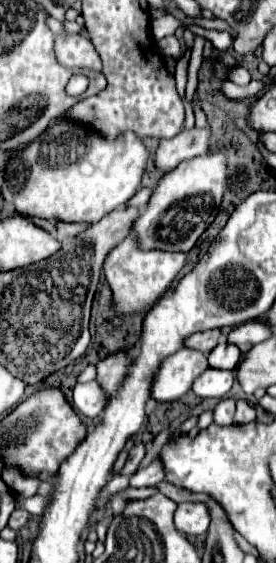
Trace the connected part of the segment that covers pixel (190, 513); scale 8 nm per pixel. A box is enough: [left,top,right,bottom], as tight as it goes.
[175,502,211,536]

